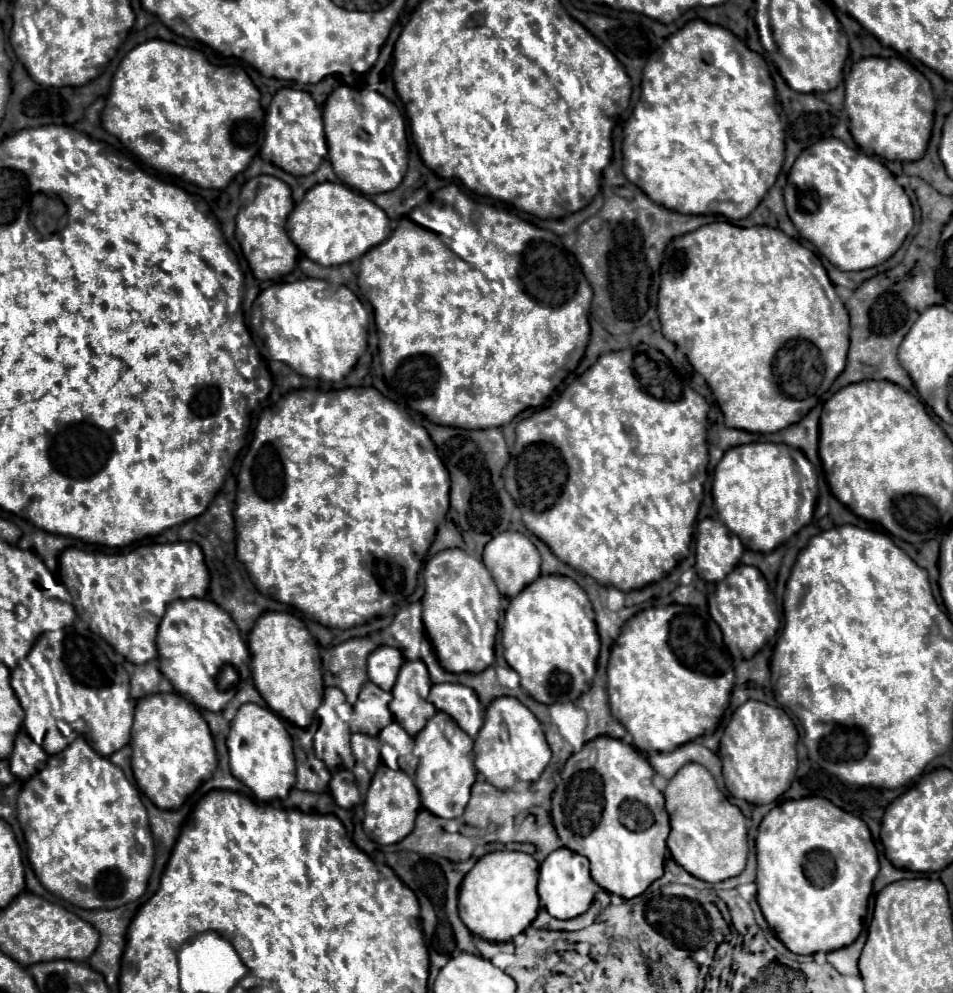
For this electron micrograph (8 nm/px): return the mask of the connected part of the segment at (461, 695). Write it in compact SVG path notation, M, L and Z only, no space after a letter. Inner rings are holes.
M460 683L432 685L428 701L432 701L432 705L438 711L448 713L470 737L476 737L480 725L484 723L484 707L480 705L474 689L466 685Z

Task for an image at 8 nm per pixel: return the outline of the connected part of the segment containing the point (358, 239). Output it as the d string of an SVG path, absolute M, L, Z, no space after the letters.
M320 183L314 185L304 195L302 203L294 207L286 229L301 254L314 263L342 265L360 259L368 249L382 243L390 235L390 221L376 203L358 191L342 183Z

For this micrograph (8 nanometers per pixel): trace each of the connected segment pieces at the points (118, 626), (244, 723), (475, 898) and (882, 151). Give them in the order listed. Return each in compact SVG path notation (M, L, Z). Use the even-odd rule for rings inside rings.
M178 541L174 543L152 543L152 549L148 545L140 545L138 549L132 549L128 553L122 553L122 555L108 555L108 553L90 553L90 551L84 551L81 549L66 549L60 555L60 579L64 583L64 587L70 591L72 595L72 605L78 613L78 617L82 621L88 623L88 629L94 633L94 635L100 635L102 639L106 639L120 655L124 655L128 661L132 663L146 663L146 661L152 661L158 657L158 651L156 651L156 631L158 631L158 625L160 625L160 617L166 613L166 607L168 607L168 601L176 601L176 599L190 599L193 598L205 598L209 591L210 574L204 561L204 555L202 555L202 549L196 545L196 543L190 543L190 541Z
M244 703L230 727L228 739L228 753L230 753L230 769L236 779L240 779L260 801L272 799L286 799L290 789L296 783L294 775L294 753L290 735L276 713L256 703Z
M520 851L486 853L462 881L458 915L474 935L486 941L510 941L514 935L522 933L538 915L540 899L536 881L538 863L532 855Z
M898 57L860 59L858 63L852 65L852 71L846 79L844 107L850 117L850 133L866 155L888 159L888 161L918 161L924 155L934 123L935 99L928 79L920 71L916 71L910 63Z

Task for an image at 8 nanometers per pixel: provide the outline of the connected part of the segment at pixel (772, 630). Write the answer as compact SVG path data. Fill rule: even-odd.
M738 565L724 581L720 581L708 599L708 606L711 617L722 629L730 655L736 659L750 659L756 655L776 635L781 625L766 579L750 565Z

